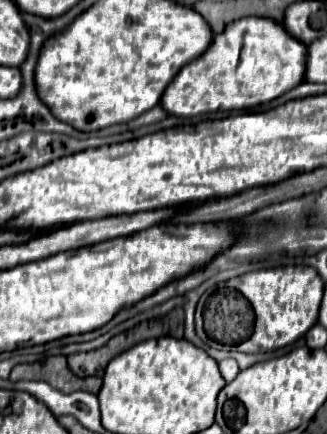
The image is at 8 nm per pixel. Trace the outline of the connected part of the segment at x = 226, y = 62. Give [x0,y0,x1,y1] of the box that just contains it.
[162,16,306,118]

